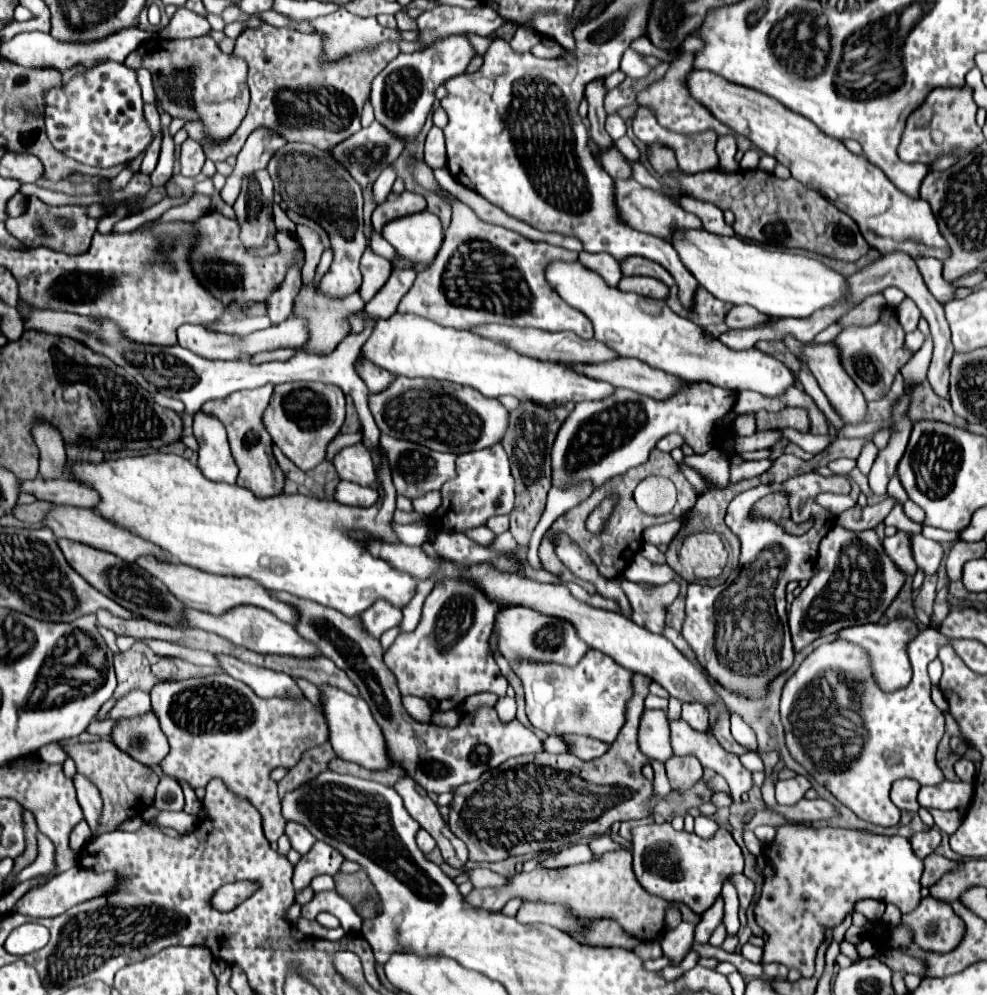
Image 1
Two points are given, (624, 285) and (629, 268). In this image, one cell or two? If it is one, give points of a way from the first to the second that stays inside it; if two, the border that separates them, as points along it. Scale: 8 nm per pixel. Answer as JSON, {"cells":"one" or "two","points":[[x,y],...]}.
{"cells":"two","points":[[623,276],[653,277],[654,279],[658,279],[658,281],[665,283],[669,288]]}

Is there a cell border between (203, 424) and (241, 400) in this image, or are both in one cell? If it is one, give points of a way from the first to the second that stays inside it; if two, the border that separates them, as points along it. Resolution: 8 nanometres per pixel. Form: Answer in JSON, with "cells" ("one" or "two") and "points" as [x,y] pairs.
{"cells":"two","points":[[200,410],[206,415],[216,417],[224,425],[234,461],[239,467],[237,484]]}

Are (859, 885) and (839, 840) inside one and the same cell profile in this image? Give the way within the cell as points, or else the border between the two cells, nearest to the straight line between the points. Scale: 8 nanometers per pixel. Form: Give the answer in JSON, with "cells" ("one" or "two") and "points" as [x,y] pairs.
{"cells":"one","points":[[846,863]]}

